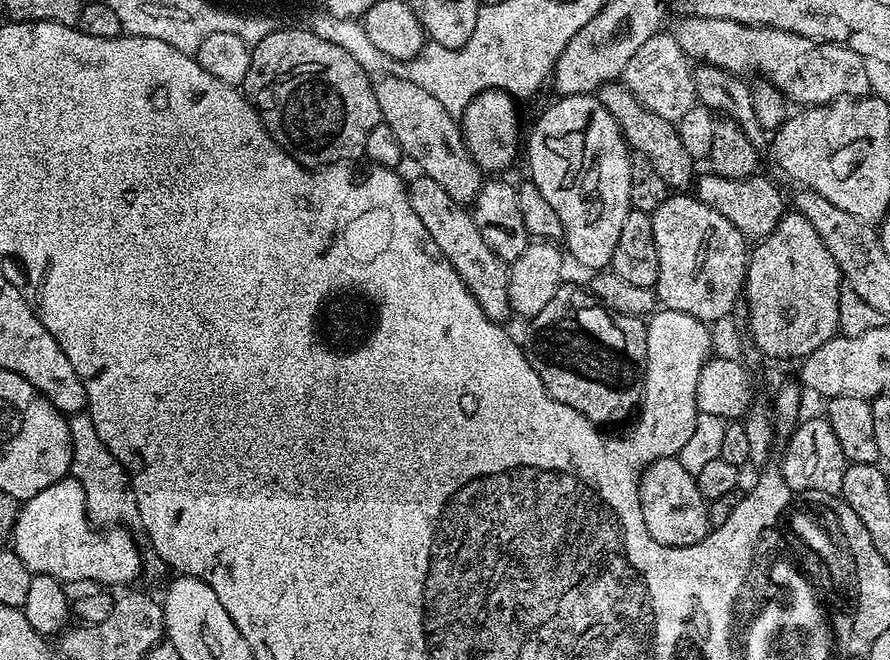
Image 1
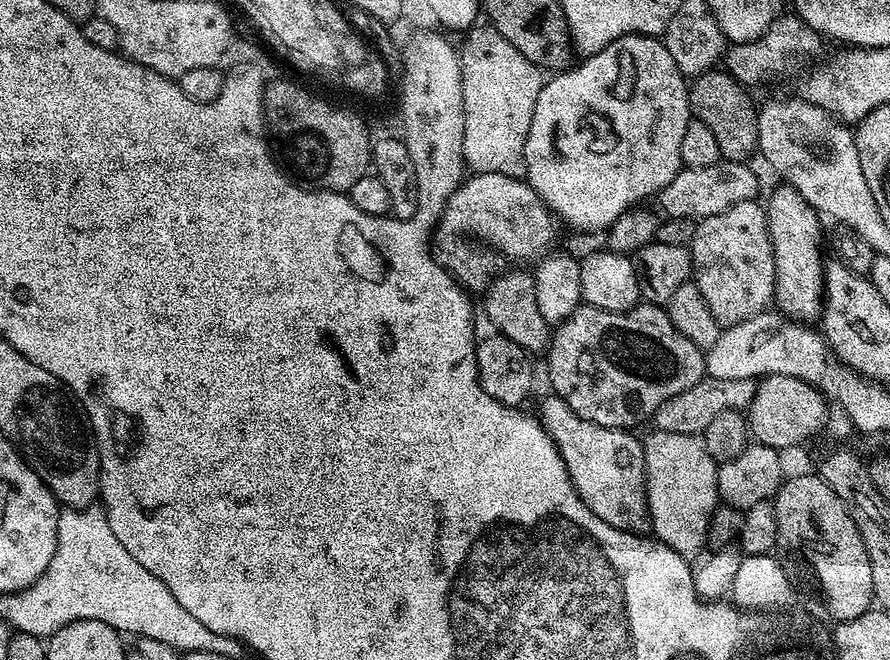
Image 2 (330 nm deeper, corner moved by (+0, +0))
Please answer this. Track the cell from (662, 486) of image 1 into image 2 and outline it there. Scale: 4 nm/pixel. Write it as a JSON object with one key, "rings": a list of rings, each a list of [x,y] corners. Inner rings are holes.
{"rings":[[[548,394],[541,402],[538,419],[556,443],[582,502],[586,502],[602,522],[610,522],[610,526],[623,532],[643,533],[649,527],[643,443],[635,440],[631,431],[598,426],[586,418],[575,416],[566,402],[555,394]]]}

